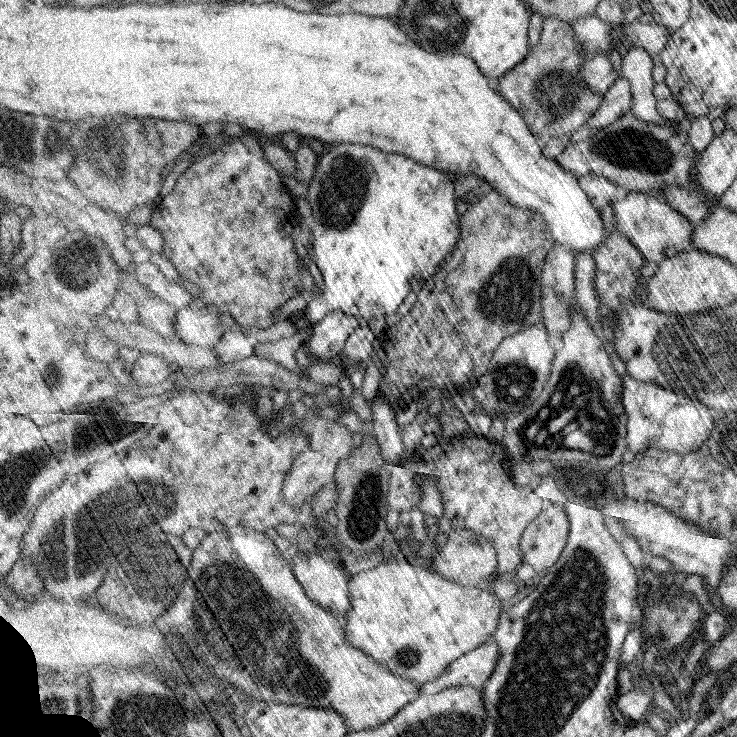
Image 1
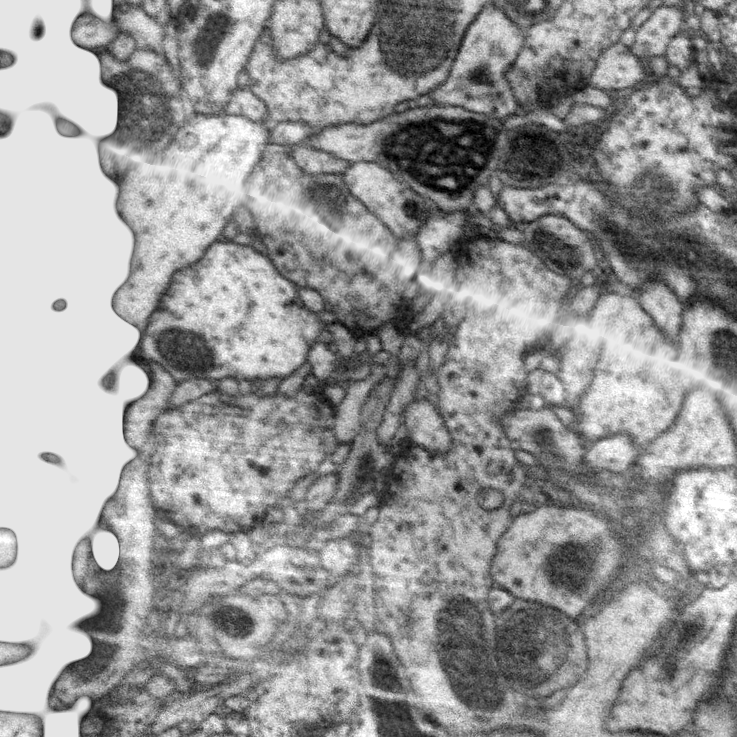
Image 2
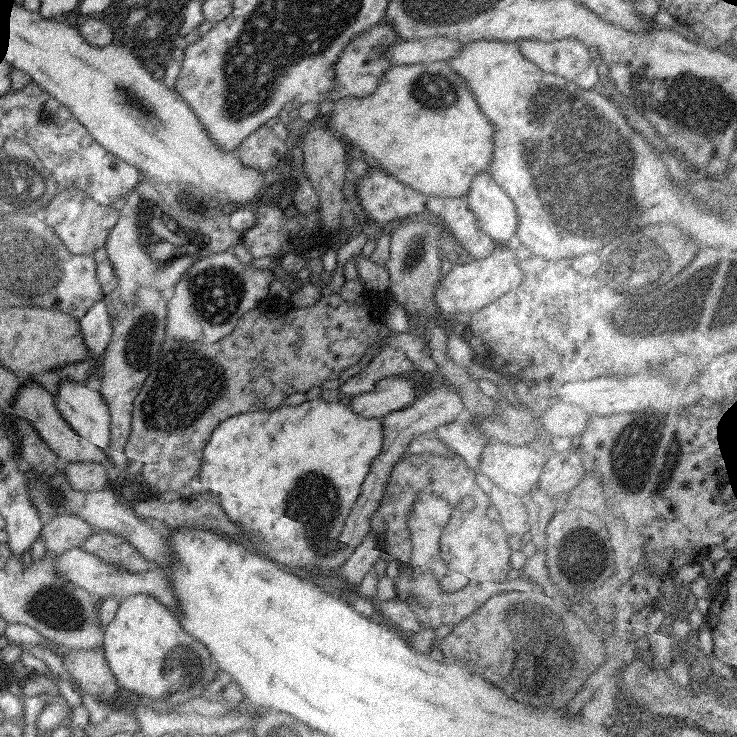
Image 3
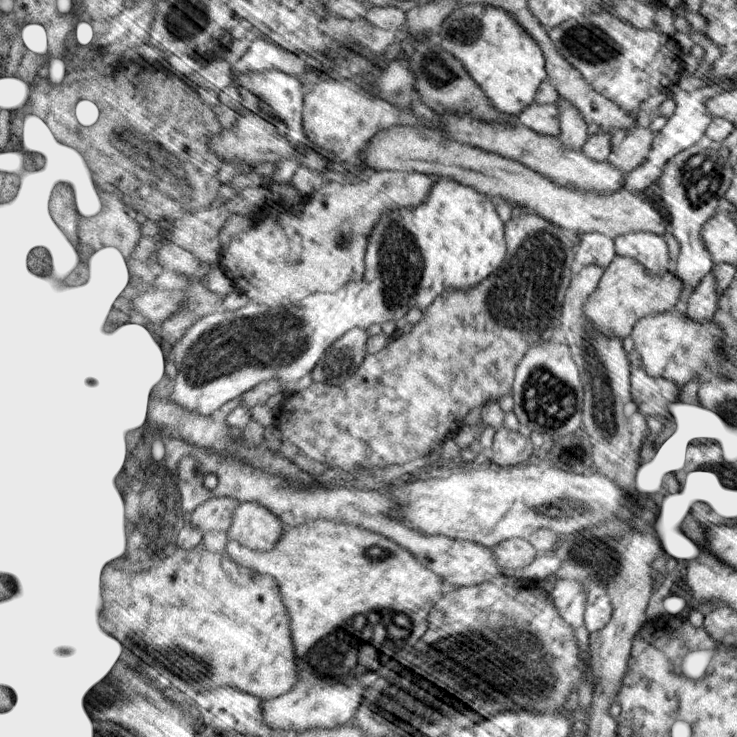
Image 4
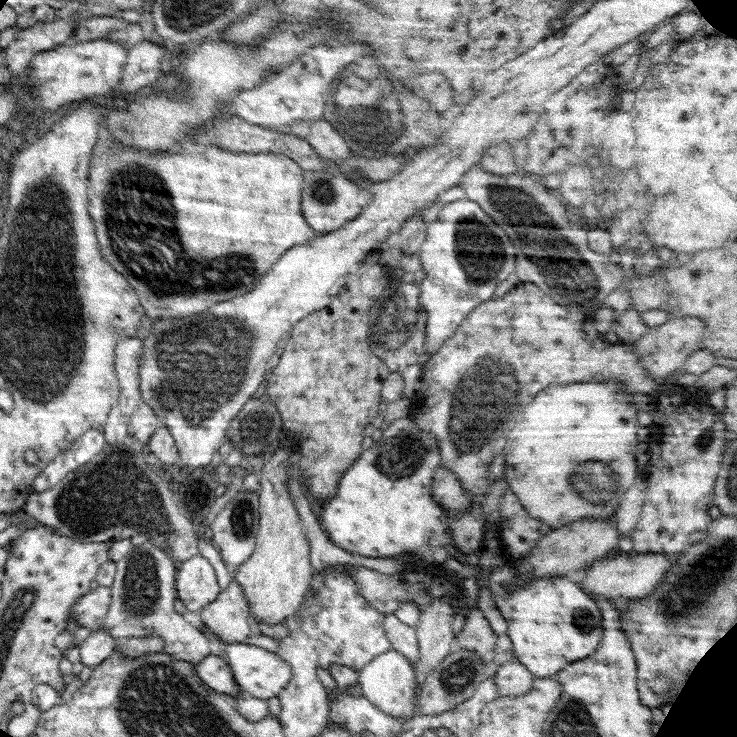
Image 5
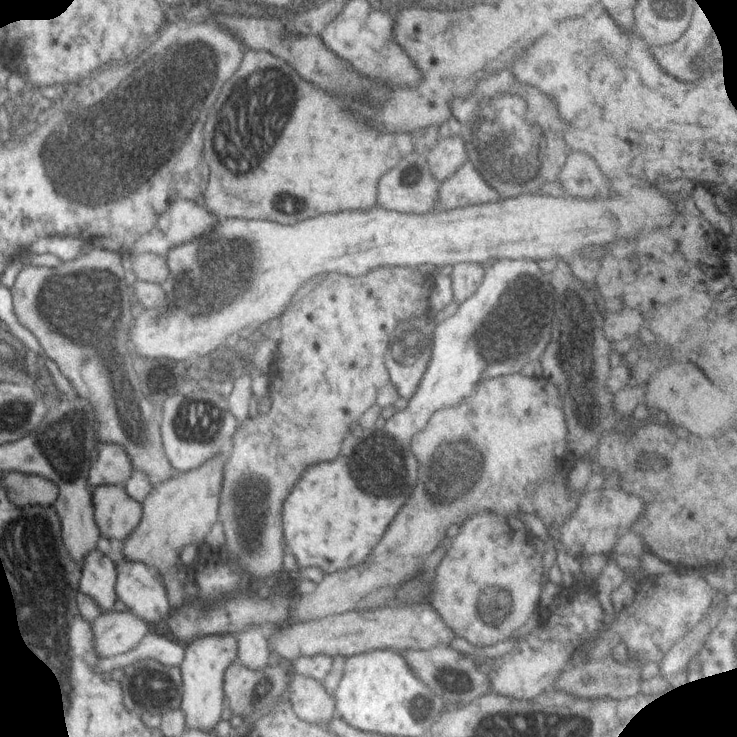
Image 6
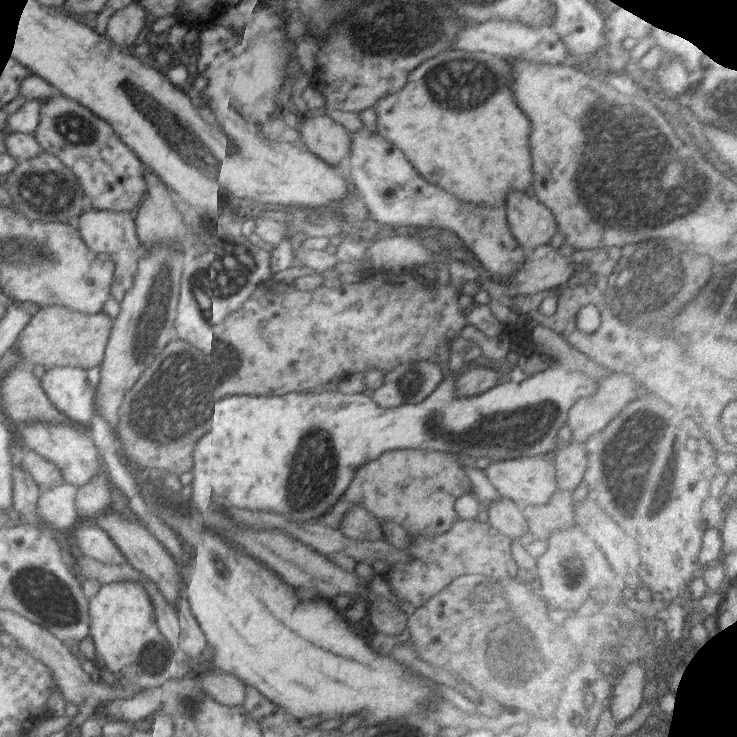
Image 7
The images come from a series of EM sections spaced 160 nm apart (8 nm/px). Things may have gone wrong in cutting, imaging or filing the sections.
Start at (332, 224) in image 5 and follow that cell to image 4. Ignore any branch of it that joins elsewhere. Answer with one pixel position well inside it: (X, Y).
(253, 524)

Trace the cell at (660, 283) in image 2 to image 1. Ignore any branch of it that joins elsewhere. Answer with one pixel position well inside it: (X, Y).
(473, 670)

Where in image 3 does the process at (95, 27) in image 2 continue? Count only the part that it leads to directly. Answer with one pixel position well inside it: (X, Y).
(3, 471)

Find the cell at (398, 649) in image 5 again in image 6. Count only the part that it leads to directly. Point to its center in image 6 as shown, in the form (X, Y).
(252, 652)

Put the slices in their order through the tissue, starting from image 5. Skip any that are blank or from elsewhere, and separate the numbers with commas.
5, 6, 4, 7, 3, 1, 2

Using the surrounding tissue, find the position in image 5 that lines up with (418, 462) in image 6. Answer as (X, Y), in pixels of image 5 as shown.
(443, 423)

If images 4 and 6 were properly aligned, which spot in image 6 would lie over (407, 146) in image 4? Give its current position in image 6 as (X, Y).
(427, 586)

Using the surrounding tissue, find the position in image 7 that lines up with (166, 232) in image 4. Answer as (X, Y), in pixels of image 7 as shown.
(512, 561)

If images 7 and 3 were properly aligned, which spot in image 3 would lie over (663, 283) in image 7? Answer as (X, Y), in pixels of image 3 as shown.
(645, 283)

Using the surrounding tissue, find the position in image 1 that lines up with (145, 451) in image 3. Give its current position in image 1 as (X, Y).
(528, 216)

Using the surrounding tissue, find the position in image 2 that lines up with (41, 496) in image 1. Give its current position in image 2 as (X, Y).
(431, 732)

